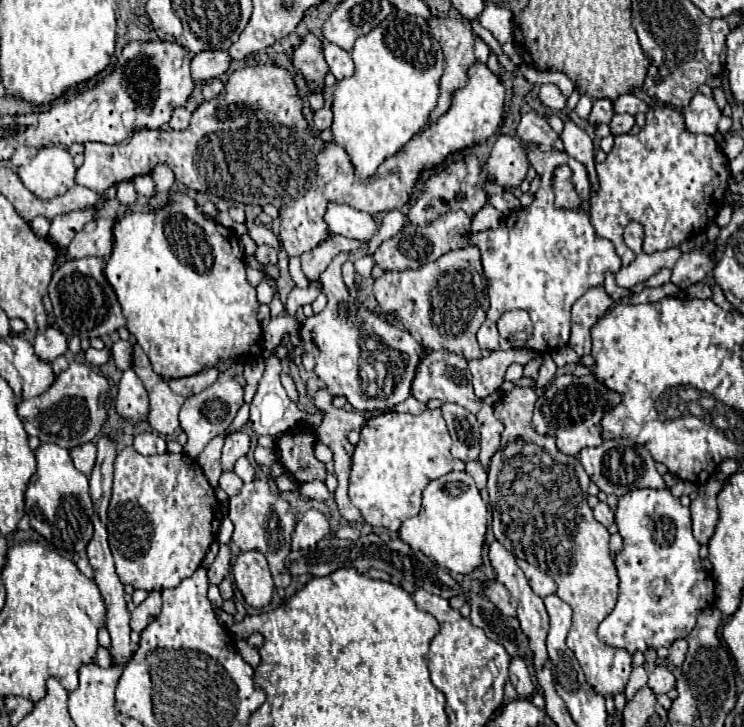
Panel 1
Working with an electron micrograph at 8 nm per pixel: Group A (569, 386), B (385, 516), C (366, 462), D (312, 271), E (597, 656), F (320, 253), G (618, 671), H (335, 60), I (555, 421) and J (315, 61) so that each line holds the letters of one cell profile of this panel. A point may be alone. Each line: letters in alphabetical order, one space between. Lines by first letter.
A I
B C
D F
E G
H
J

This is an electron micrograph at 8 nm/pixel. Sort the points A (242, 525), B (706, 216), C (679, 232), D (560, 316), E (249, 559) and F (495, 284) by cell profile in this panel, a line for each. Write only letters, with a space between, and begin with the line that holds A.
A
B C
D F
E

